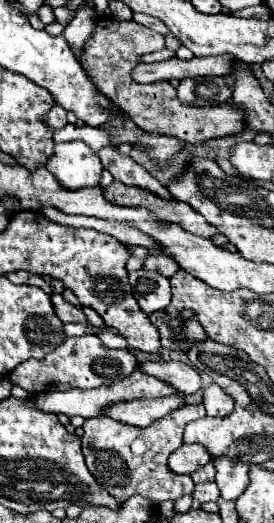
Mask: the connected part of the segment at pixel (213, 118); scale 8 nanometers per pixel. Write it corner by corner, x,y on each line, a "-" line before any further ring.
97,16
95,30
89,36
89,42
85,42
85,46
81,48
79,62
85,74
95,84
95,88
103,96
107,96
119,110
123,110
145,132
175,136
189,144
201,144
221,136
241,134
247,124
245,114
241,114
237,106
229,106
229,102
211,108
187,106
179,102
177,90
169,82
155,82
155,84
133,82
131,70
139,62
139,58
143,54
151,54
163,48
165,48
165,38
159,32
137,24
135,20
119,22
113,16

